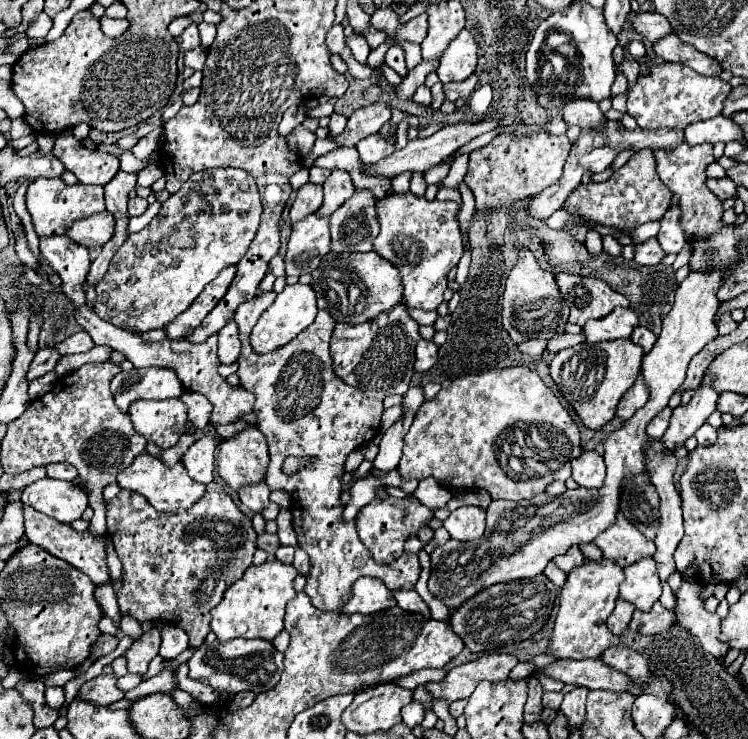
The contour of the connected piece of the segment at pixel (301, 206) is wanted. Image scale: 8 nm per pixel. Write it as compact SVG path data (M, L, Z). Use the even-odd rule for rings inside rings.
M312 182L304 184L298 190L296 200L294 200L292 208L290 208L292 224L302 220L302 218L306 218L312 212L316 212L320 208L320 204L322 204L322 186L320 184L312 184Z

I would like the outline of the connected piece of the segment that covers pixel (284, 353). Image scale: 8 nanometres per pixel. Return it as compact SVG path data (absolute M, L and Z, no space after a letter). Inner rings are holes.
M274 292L258 294L256 298L238 306L234 320L236 320L238 332L240 332L242 354L238 358L238 372L236 374L240 378L240 386L244 390L252 392L256 398L254 400L256 428L268 440L270 464L268 464L268 472L266 472L266 484L270 486L270 490L286 490L292 496L292 506L290 506L292 528L294 528L296 538L298 538L298 546L302 550L306 550L306 554L312 560L312 570L308 574L308 582L306 582L304 592L310 596L310 600L316 608L340 610L340 606L350 598L352 584L360 576L382 578L382 582L390 590L400 590L400 588L410 590L410 588L414 588L414 584L418 582L418 576L420 576L418 554L404 552L398 560L394 560L394 564L386 564L386 566L376 564L372 560L372 554L368 552L368 548L364 548L364 544L360 542L358 532L356 532L356 524L344 522L344 518L342 518L344 504L340 500L340 494L342 494L342 482L340 480L344 476L346 456L350 452L354 452L356 448L362 448L364 444L368 444L380 432L380 416L384 410L382 400L364 398L360 392L356 392L356 388L350 388L348 384L344 384L334 374L332 358L330 358L330 336L332 336L336 322L324 310L318 312L318 316L310 328L300 332L296 336L296 340L288 342L284 348L278 348L278 350L268 352L268 354L256 354L250 346L250 332L252 332L256 320L262 316L262 310L266 310L274 302L274 298L276 298ZM288 456L300 458L300 466L294 474L284 474L284 470L282 470L282 464Z

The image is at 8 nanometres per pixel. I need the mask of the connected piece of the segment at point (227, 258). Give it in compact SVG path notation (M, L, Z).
M210 168L192 174L182 188L172 194L152 218L152 222L136 234L130 234L128 240L114 254L104 278L96 284L96 304L94 312L128 332L148 332L164 328L170 320L182 314L196 296L210 284L222 268L238 264L240 258L248 252L248 244L254 240L260 226L262 204L254 178L240 168Z

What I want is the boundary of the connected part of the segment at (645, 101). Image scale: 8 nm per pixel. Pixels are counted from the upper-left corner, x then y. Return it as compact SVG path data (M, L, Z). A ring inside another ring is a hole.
M648 64L650 74L640 76L634 88L628 92L628 114L636 118L640 128L686 128L692 122L720 116L724 98L730 92L730 84L720 78L706 78L684 64Z

